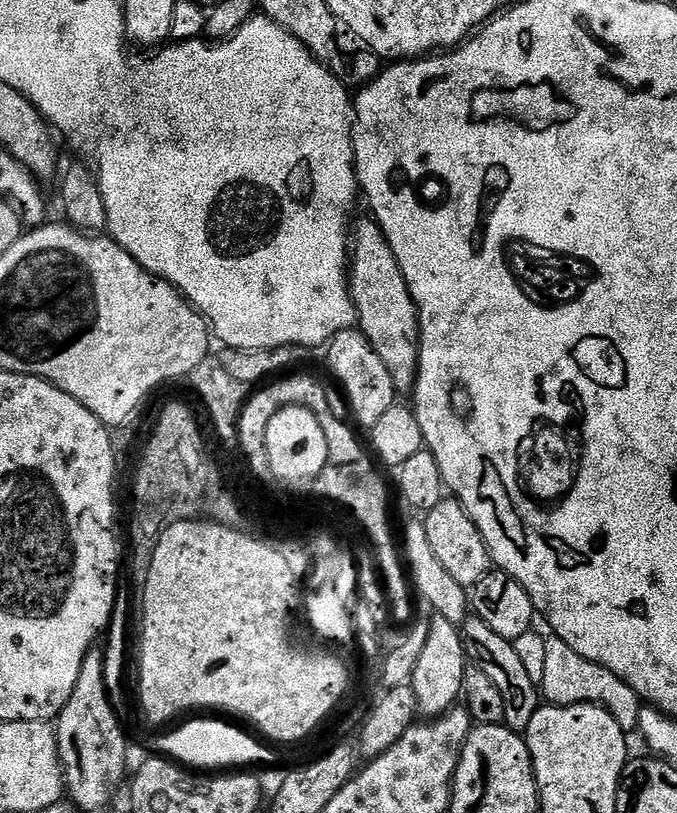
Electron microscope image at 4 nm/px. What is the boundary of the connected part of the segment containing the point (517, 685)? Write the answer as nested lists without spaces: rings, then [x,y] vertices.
[[[475,614],[469,615],[460,628],[460,637],[464,643],[464,653],[469,661],[476,664],[498,686],[498,694],[502,694],[502,710],[504,711],[504,724],[513,732],[527,733],[530,718],[534,718],[537,708],[541,707],[542,696],[538,691],[537,681],[528,673],[520,652],[507,640],[503,631],[497,630],[493,625]]]

